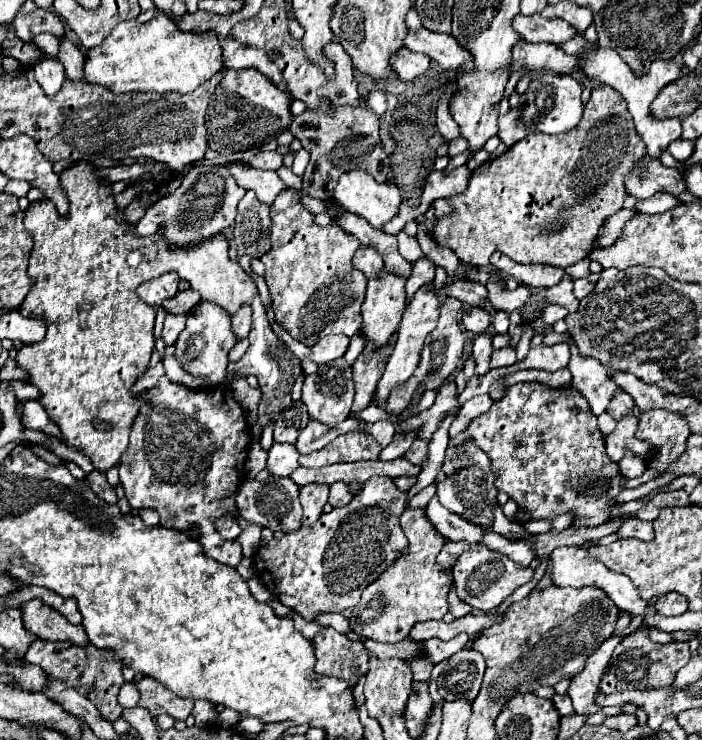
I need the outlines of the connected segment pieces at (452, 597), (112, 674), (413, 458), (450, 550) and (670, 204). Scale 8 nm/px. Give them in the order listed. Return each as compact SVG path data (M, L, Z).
M454 583L450 585L448 605L450 605L450 613L452 613L454 617L464 617L464 615L468 615L468 613L472 611L472 607L470 607L470 605L466 605L466 603L456 595L456 587L454 587Z
M36 639L30 649L24 655L24 661L40 665L44 672L50 677L58 677L64 685L70 685L72 689L76 689L80 695L88 697L98 711L102 713L102 717L106 717L106 721L118 721L122 707L116 701L116 695L124 683L122 677L122 661L114 659L112 651L106 649L98 649L94 645L88 645L84 649L72 645L72 643L64 643L64 641L44 641L44 639Z
M418 437L418 439L412 443L412 447L404 453L404 457L406 457L410 463L422 467L422 463L428 461L428 439L420 439L420 437Z
M446 541L444 547L442 547L442 551L436 557L438 565L442 565L442 569L446 569L446 571L452 571L456 559L462 553L466 553L466 549L470 549L470 545L472 543L468 543L468 541Z
M658 191L658 193L654 193L652 197L640 201L640 203L636 205L636 211L648 213L648 215L656 215L656 213L672 211L672 209L676 209L678 205L682 205L682 203L678 201L678 197L674 197L674 195L666 193L666 191Z

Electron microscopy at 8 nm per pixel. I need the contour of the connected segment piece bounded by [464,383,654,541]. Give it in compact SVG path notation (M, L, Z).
M516 383L506 391L506 397L494 401L494 405L484 415L474 419L464 429L464 433L490 457L490 465L496 475L494 487L508 493L508 497L530 515L530 519L552 521L558 515L572 513L572 527L596 527L608 521L616 521L618 537L636 537L642 541L654 539L650 521L642 521L632 515L612 517L612 511L620 507L620 503L614 503L614 499L626 489L626 477L622 477L618 463L606 457L604 435L598 429L596 415L590 413L590 403L582 393L578 393L578 389L552 389L542 383Z

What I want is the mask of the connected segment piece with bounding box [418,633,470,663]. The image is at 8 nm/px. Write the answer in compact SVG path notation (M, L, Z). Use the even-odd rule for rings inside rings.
M462 633L462 635L456 635L456 637L450 639L450 641L428 639L428 641L418 641L418 645L422 645L422 657L430 657L430 661L440 663L440 661L444 661L446 657L454 655L460 647L466 647L468 639L470 639L470 637L468 637L466 633Z

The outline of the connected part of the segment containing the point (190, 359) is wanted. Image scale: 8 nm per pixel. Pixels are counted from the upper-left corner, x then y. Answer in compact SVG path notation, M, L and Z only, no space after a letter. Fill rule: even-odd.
M202 301L188 313L186 329L180 333L174 345L176 347L174 357L182 363L188 375L198 377L198 379L208 379L210 387L224 387L228 385L228 379L226 379L228 351L234 345L236 345L236 337L230 331L230 315L224 309L220 309L218 305Z

